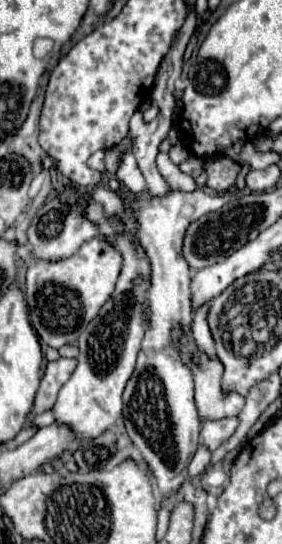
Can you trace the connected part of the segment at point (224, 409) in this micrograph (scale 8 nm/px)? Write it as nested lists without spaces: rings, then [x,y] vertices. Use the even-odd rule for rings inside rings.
[[[186,328],[180,338],[178,338],[178,350],[180,350],[180,358],[184,362],[184,366],[188,366],[188,370],[192,372],[194,378],[194,400],[196,400],[196,408],[200,418],[208,418],[208,420],[220,420],[226,416],[238,416],[244,408],[244,396],[224,390],[222,388],[222,374],[224,374],[224,366],[218,358],[208,358],[194,342],[190,328]]]

